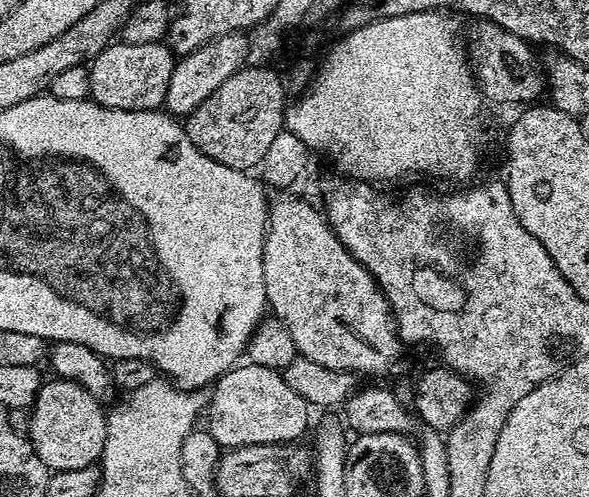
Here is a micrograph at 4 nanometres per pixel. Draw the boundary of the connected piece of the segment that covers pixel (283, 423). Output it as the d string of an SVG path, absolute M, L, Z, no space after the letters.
M242 362L212 385L208 431L222 450L253 444L288 444L305 432L307 435L312 424L310 412L311 405L288 387L279 369Z

